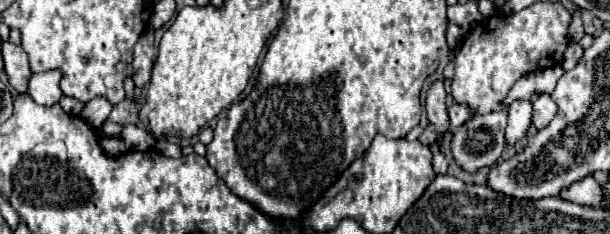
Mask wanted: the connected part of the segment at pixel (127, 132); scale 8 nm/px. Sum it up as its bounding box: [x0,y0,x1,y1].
[120,123,156,151]

